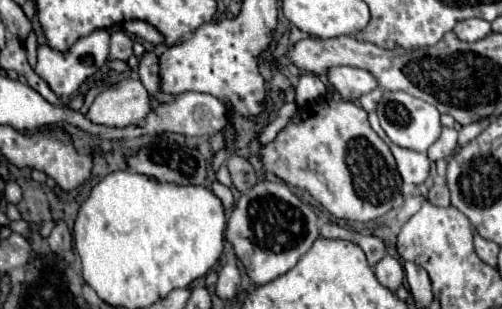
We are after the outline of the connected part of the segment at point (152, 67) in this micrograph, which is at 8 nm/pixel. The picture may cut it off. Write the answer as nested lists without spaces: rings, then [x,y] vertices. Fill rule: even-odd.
[[[146,51],[140,59],[140,65],[138,65],[138,71],[140,71],[140,81],[144,83],[144,87],[150,91],[150,93],[156,93],[160,91],[160,81],[158,81],[158,57],[152,53],[152,51]]]

